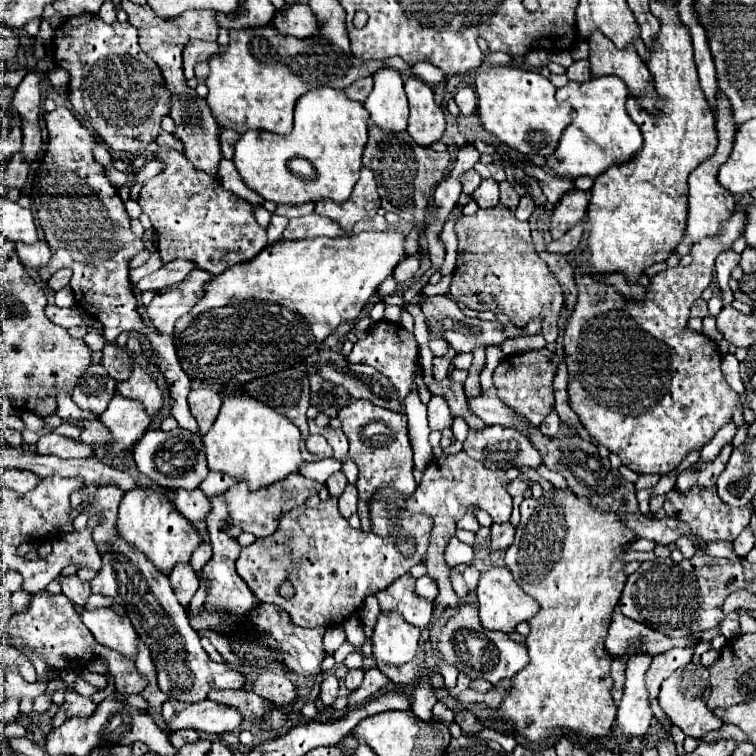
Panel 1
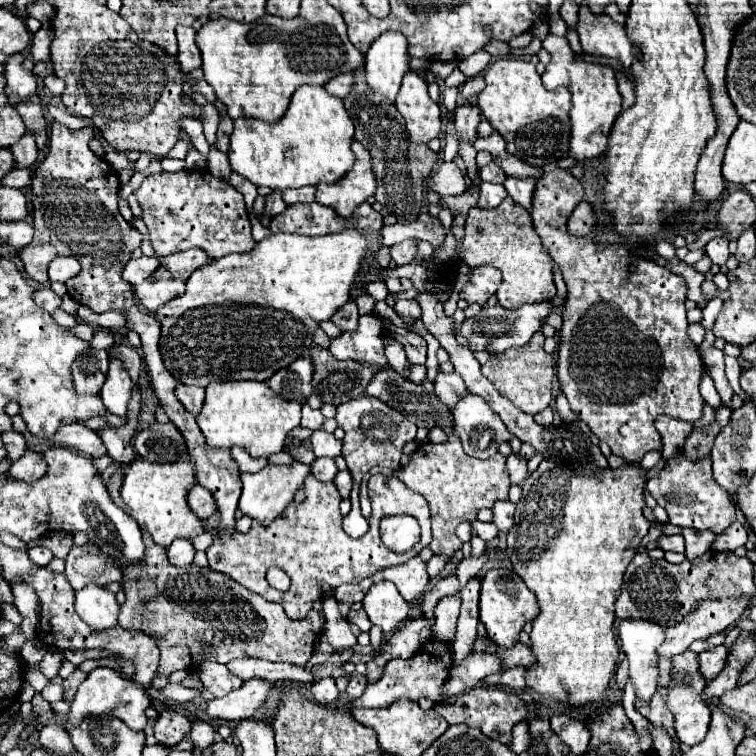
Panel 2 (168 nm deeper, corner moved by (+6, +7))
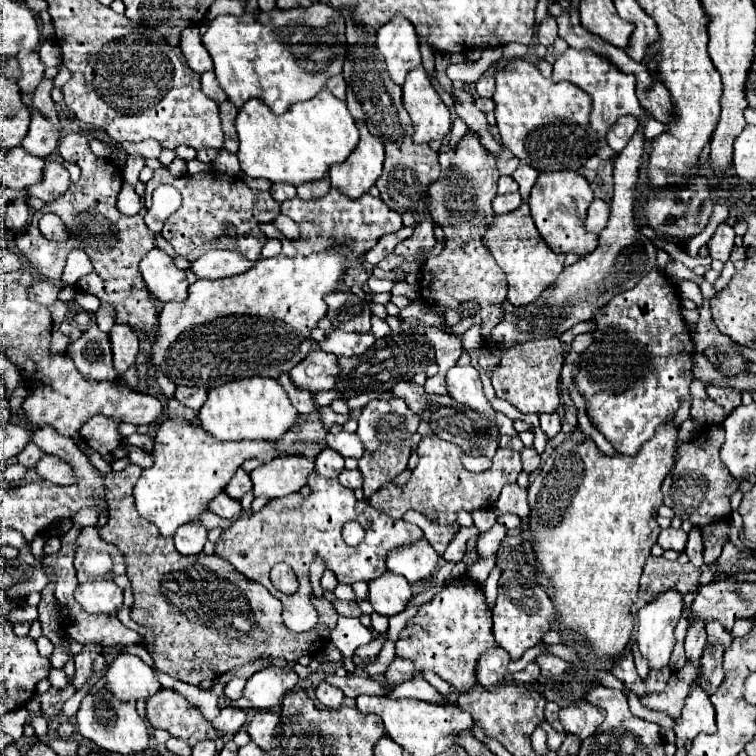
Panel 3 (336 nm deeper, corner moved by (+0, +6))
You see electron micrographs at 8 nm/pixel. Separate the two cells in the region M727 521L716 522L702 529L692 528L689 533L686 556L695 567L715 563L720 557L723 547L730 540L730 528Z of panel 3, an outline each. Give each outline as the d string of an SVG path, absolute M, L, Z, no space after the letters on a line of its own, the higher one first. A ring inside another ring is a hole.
M727 521L716 522L701 529L704 541L703 560L706 565L715 563L720 557L723 547L730 540L730 528Z
M696 527L692 528L689 533L687 545L685 546L685 553L690 560L689 562L695 567L703 565L704 541L702 539L701 529Z

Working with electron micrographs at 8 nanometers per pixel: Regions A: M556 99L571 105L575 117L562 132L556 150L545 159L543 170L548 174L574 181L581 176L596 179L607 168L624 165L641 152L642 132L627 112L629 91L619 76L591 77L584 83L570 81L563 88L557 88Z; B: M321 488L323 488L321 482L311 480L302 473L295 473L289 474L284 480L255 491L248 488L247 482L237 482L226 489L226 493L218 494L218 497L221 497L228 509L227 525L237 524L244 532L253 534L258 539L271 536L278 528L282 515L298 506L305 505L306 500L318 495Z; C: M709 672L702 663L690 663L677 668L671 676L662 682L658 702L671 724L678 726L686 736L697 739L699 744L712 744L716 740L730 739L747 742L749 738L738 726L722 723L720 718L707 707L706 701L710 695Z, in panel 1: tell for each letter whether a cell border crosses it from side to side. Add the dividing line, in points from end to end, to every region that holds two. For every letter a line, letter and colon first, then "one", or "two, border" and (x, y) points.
A: one
B: one
C: two, border (723, 723), (720, 727), (696, 738)

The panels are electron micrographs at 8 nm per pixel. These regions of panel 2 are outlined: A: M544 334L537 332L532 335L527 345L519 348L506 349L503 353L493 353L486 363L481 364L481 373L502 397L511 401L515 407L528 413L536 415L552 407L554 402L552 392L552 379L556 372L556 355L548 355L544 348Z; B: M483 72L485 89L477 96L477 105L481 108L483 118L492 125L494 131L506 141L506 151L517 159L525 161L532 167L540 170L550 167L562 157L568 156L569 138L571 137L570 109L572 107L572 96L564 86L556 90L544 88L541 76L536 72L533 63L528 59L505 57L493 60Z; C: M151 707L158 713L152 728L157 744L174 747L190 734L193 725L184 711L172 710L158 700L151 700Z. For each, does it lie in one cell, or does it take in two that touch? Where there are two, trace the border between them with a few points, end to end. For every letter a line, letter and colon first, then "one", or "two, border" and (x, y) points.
A: one
B: one
C: one

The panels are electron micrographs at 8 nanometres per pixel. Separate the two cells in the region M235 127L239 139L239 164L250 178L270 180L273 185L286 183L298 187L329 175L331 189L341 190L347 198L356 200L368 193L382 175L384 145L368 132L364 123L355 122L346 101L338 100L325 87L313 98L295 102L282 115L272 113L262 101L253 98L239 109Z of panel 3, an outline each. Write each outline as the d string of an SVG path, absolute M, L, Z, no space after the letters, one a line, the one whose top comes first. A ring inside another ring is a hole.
M324 87L309 100L295 102L285 114L272 113L253 98L243 104L235 120L239 139L237 156L247 177L286 183L294 187L329 175L333 165L341 165L357 149L359 130L346 101L338 100Z
M357 123L357 149L341 165L329 171L331 189L338 189L347 198L356 200L368 193L380 178L385 159L384 145L368 132L364 123Z

